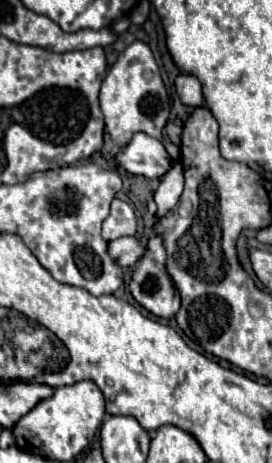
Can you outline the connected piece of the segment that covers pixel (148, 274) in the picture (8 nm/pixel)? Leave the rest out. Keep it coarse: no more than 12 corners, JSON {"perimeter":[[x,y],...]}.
{"perimeter":[[160,234],[130,278],[134,300],[154,316],[176,316],[180,294],[166,270]]}

